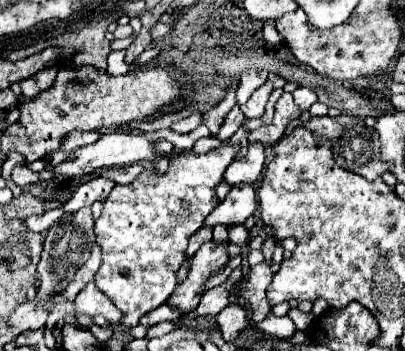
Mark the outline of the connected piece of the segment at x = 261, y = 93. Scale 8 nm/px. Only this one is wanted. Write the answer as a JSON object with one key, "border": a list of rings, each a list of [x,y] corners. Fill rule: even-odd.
{"border":[[[266,80],[266,82],[250,96],[250,100],[240,106],[242,112],[244,112],[244,116],[246,116],[246,118],[260,118],[260,116],[264,114],[264,106],[266,106],[266,102],[268,102],[270,92],[272,92],[272,82]]]}

